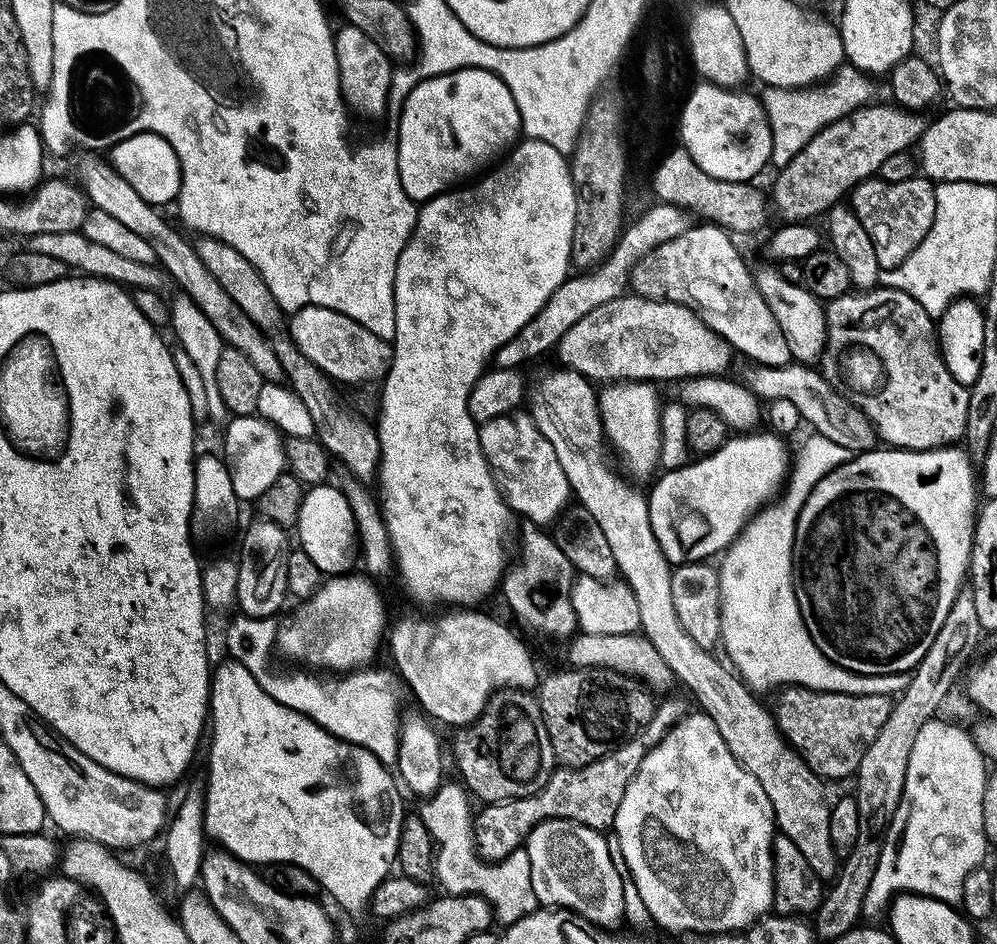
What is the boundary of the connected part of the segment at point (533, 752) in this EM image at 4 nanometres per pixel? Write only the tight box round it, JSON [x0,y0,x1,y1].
[450,686,557,804]

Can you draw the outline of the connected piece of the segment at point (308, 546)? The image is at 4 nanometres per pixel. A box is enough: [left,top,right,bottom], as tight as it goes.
[294,482,358,577]

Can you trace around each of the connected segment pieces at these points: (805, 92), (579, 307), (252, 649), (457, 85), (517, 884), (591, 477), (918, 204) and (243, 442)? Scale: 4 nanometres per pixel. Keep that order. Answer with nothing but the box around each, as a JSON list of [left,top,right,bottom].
[[762,66,870,169],[495,202,694,370],[227,614,400,765],[398,68,521,200],[418,782,537,926],[526,366,838,881],[850,178,936,269],[222,416,286,502]]

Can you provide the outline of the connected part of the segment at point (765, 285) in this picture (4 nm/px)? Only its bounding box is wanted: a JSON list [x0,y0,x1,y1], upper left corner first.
[755,267,826,366]

